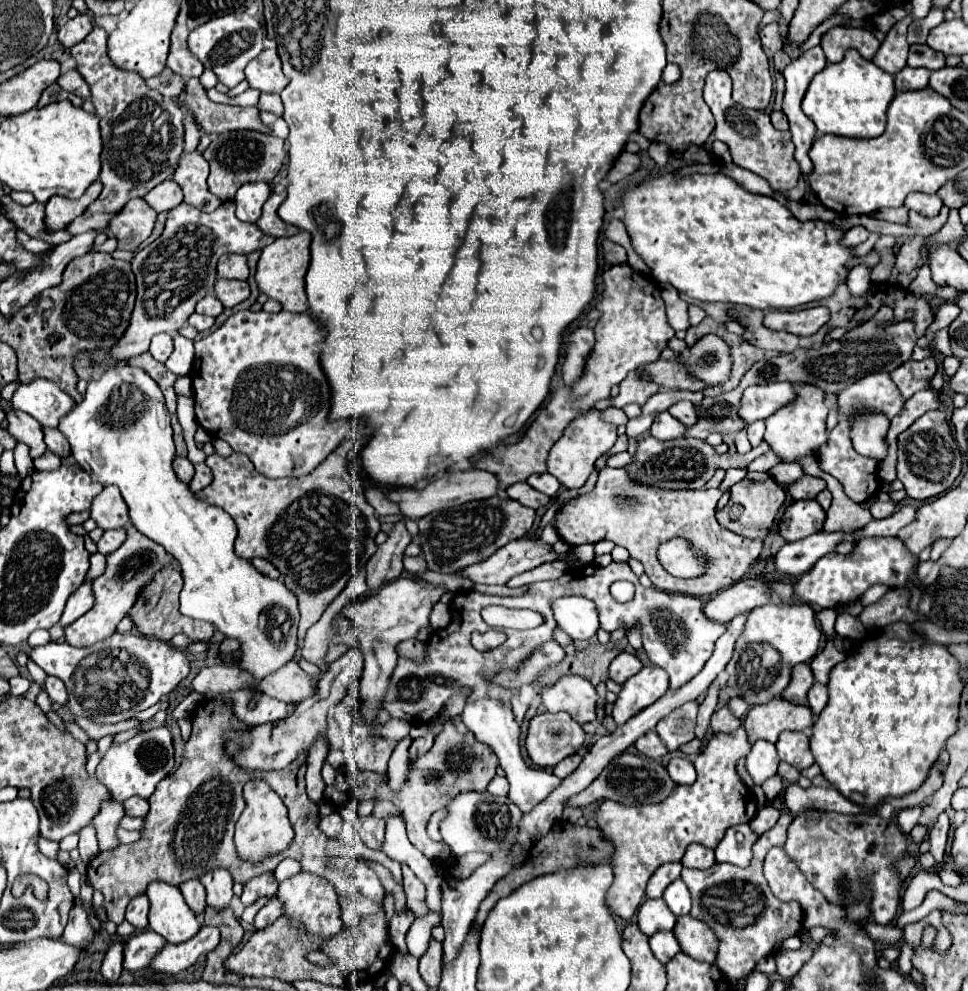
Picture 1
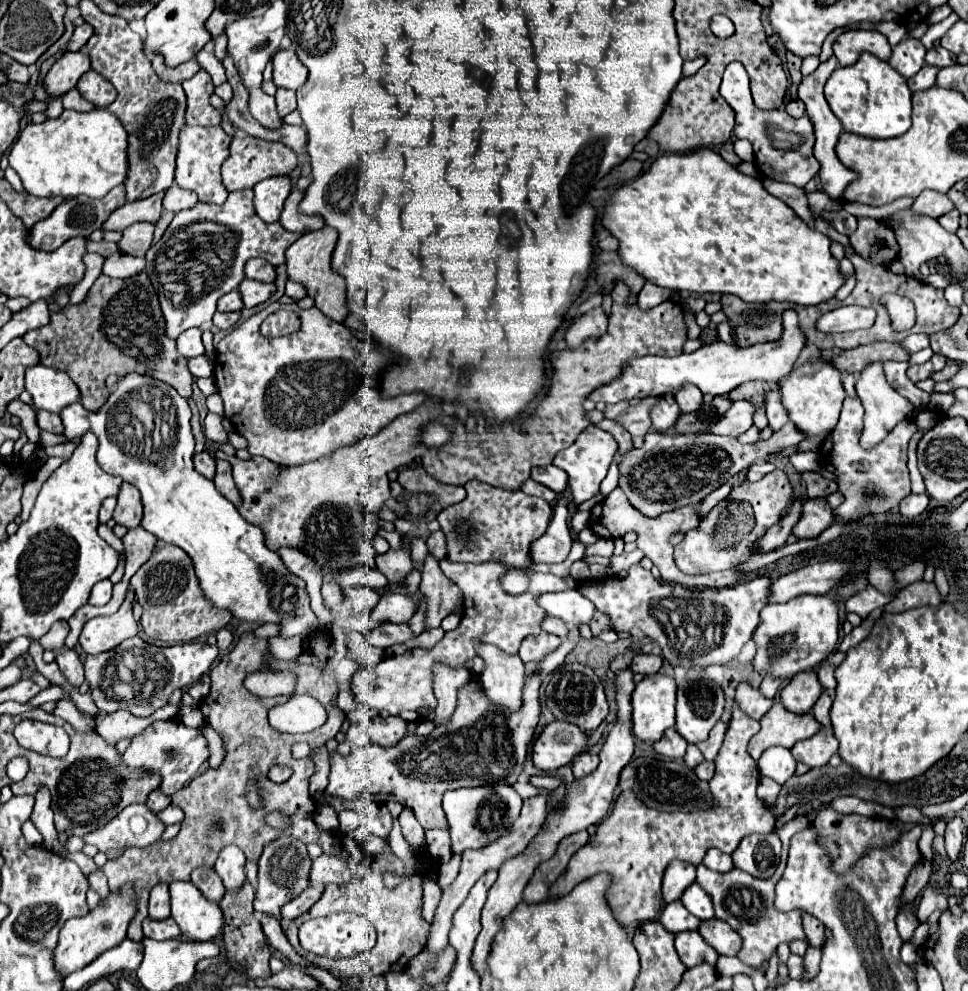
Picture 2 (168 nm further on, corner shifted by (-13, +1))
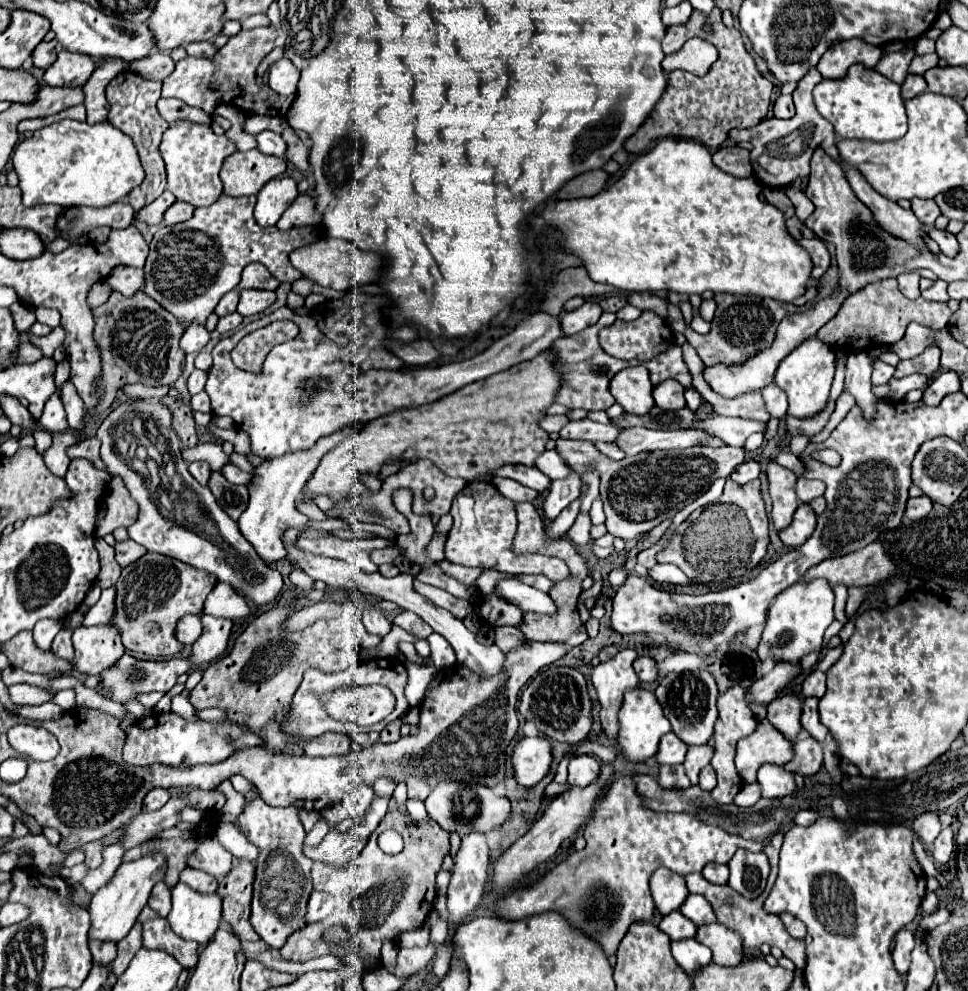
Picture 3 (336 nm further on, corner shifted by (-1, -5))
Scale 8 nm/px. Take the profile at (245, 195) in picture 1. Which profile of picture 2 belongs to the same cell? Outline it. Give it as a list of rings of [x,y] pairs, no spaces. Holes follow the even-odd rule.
[[[270,177],[254,185],[254,209],[266,223],[278,221],[284,201],[290,195],[290,177]]]

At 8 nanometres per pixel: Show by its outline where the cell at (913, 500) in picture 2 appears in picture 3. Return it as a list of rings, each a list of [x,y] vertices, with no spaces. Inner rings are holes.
[[[922,495],[922,497],[916,497],[916,499],[908,499],[908,507],[906,507],[906,517],[908,519],[912,519],[912,521],[922,519],[930,511],[932,511],[932,501],[930,501],[928,495]]]

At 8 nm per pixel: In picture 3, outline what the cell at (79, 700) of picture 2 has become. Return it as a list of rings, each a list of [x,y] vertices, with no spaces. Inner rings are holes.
[[[32,631],[18,633],[14,639],[2,643],[2,653],[10,659],[12,667],[20,667],[28,673],[50,673],[62,671],[66,675],[72,673],[68,661],[60,661],[52,651],[44,651],[34,643]]]

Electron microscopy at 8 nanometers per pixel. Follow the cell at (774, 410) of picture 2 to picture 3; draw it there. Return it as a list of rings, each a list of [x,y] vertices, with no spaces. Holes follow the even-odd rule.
[[[776,383],[766,385],[762,389],[762,395],[764,395],[766,407],[768,407],[768,411],[770,411],[772,417],[780,419],[780,417],[786,415],[786,411],[788,411],[788,397],[786,397],[786,393]]]

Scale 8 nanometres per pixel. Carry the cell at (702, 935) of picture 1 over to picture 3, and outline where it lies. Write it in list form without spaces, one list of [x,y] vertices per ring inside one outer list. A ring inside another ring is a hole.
[[[712,923],[712,925],[702,925],[698,927],[696,939],[710,947],[714,955],[714,963],[724,965],[724,967],[734,967],[740,961],[744,961],[744,947],[740,941],[740,935],[726,925]]]

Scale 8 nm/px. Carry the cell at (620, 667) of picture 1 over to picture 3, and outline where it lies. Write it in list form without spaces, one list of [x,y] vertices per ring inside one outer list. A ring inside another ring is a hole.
[[[638,657],[634,663],[634,669],[640,677],[640,681],[656,681],[658,679],[658,669],[656,669],[656,661],[652,657]]]

